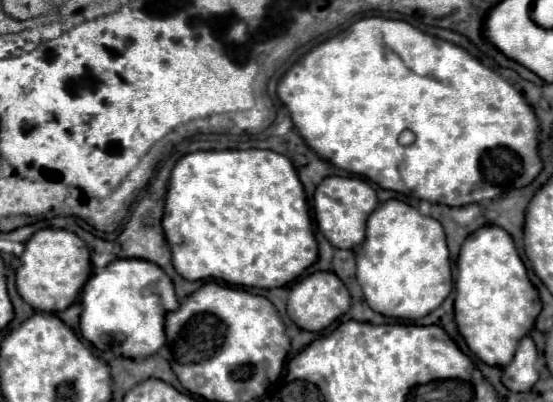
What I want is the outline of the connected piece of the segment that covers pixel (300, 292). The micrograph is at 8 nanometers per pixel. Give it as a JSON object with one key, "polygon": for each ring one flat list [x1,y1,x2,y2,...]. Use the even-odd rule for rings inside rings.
{"polygon":[[313,272,291,286,287,300,287,314,299,328,319,332,327,328,331,322,335,322,341,314,345,314,349,310,349,304,351,304,349,290,333,272]]}

